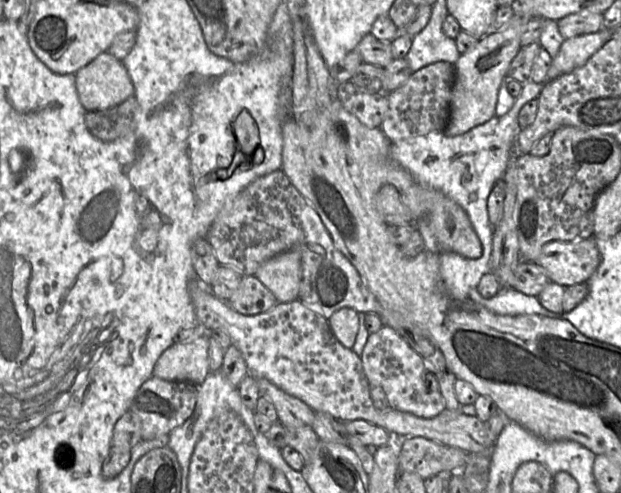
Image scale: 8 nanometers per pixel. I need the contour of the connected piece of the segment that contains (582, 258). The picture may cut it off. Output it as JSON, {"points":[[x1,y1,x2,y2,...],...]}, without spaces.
{"points":[[595,238,575,242,546,243,534,263,542,267,550,282,563,287,586,283,600,264]]}

